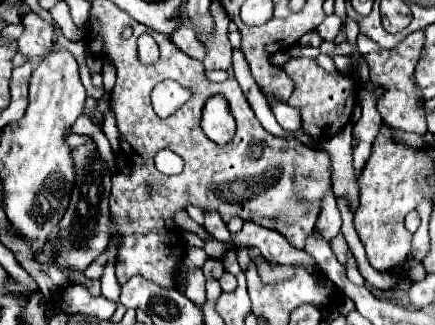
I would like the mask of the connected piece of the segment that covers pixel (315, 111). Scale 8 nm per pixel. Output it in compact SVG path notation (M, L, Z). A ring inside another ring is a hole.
M300 56L300 58L290 58L282 70L294 80L294 92L288 100L288 104L296 110L300 110L302 116L302 130L310 136L310 138L332 138L336 136L346 122L350 120L350 112L352 112L352 96L357 96L355 92L357 84L355 84L354 66L348 73L330 74L324 68L318 66L318 62L314 62L308 56Z

